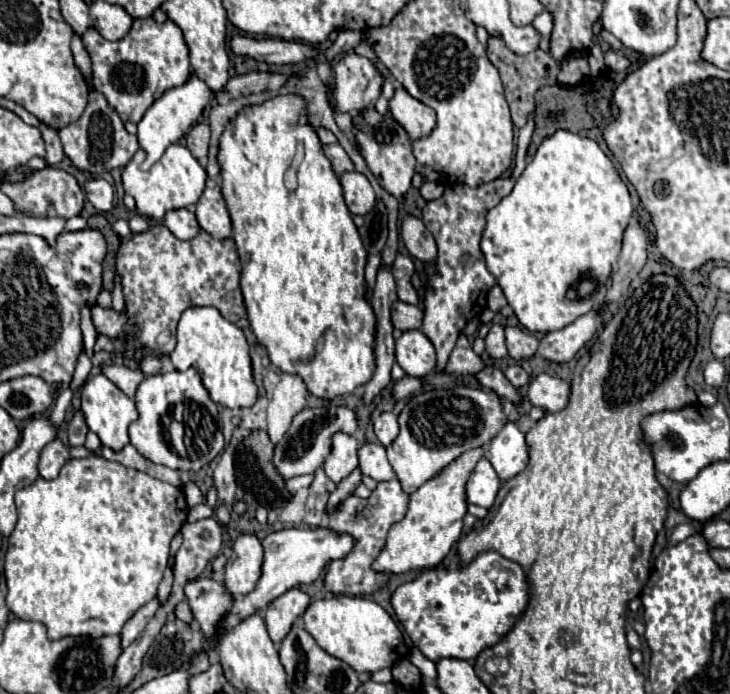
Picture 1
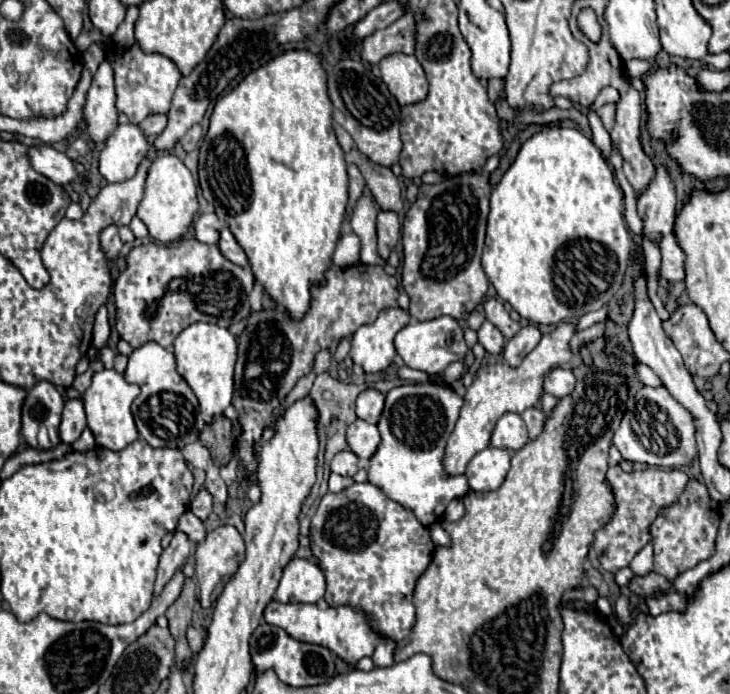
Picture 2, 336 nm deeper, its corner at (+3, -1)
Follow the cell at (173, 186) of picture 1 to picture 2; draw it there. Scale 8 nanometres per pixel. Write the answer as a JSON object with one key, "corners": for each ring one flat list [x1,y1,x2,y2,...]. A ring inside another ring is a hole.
{"corners":[[159,152,151,160,145,178,145,196,137,208,137,216,145,222,149,234,159,242,173,242,187,232,197,212,197,186,189,168,171,152]]}

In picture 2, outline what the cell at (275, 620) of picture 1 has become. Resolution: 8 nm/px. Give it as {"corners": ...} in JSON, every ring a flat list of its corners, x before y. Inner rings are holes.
{"corners":[[293,558,285,568,275,592,277,602,317,602,325,594,325,576,317,564]]}

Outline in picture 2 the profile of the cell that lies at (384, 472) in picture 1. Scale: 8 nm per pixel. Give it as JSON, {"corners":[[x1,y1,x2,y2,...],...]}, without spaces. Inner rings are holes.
{"corners":[[355,420,347,428,347,444,357,454,359,460,369,462,371,456,377,452,377,446,381,442,379,430,373,424,367,424,365,420]]}

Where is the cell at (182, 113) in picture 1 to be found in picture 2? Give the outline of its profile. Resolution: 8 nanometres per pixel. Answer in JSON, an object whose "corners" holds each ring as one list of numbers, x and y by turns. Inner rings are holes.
{"corners":[[137,124,119,126,99,158,99,172,111,182,129,180,135,176,139,164,149,156,153,144]]}

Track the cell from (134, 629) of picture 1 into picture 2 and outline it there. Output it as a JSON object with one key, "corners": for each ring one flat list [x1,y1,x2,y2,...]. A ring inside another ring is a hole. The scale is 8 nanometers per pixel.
{"corners":[[175,532,171,544,163,550,161,558,159,558,159,568,157,568,157,580,155,580,155,592,153,596,157,598,163,590,163,586,171,580,171,576,175,574,177,568,181,568,187,562,187,556,191,554,193,544,189,542,189,538,183,532]]}

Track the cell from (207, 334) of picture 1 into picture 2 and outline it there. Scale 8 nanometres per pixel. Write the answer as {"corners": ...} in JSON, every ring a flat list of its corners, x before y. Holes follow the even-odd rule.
{"corners":[[195,322,187,326,175,340,175,360,177,372,187,380,191,390,197,394,201,412,209,416,221,414,231,404,233,394,233,368,237,362,237,342,235,336,217,324]]}

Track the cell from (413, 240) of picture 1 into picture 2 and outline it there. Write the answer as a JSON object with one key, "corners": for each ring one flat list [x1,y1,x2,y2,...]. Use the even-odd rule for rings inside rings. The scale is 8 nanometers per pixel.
{"corners":[[355,148,345,154,345,160,357,164,357,168,361,170,361,174,367,182,367,188,371,190,371,194,373,194,373,198,375,198,375,202,379,204,381,210,399,212,403,208,399,180,393,176,393,172,389,168,375,166,373,162,369,162,367,156,363,156]]}

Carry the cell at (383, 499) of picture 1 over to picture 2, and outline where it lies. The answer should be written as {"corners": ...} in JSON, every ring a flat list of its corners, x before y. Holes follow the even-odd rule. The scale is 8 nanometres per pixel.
{"corners":[[371,482,353,484,339,494,327,492,311,518,311,554,317,556,319,568,327,580,325,600,329,606,353,604,371,614,375,630,383,632,383,636,401,642,415,624,415,606,413,606,413,590,417,578,425,572,425,568,433,560,435,544,431,542,429,530,415,518,415,514,401,504,395,504,391,498,383,494,381,488]]}

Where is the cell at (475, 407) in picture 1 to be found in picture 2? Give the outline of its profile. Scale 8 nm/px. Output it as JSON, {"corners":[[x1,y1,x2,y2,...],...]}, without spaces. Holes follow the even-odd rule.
{"corners":[[407,384,393,388,385,398,385,410,377,424,381,444,369,460,369,482,381,488,391,500,415,512,423,526,431,526,443,518,447,504,461,498,469,486,465,476,449,478,443,472,443,450,451,436,463,398,457,396,447,384]]}

